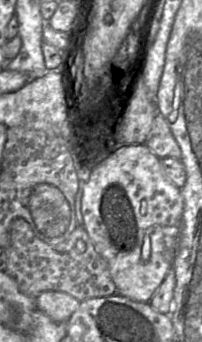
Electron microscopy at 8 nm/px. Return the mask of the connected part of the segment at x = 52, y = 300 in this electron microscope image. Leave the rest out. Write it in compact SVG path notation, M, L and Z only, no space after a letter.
M45 291L35 299L37 309L55 322L67 322L80 306L78 299L60 291Z

